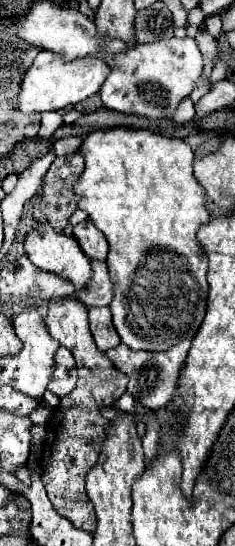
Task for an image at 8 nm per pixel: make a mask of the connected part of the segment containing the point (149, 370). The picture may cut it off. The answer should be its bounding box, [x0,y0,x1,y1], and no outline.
[106,341,190,409]

